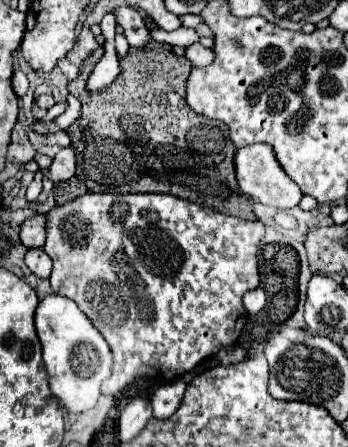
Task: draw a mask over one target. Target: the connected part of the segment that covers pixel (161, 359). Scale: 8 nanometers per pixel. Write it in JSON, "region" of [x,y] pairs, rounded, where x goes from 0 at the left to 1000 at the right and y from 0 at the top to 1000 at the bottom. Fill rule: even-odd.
{"region":[[[253,430],[241,438],[224,438],[178,461],[155,461],[132,479],[132,568],[155,582],[155,604],[144,617],[149,649],[172,662],[207,667],[236,698],[259,711],[259,720],[282,734],[282,743],[310,765],[322,796],[328,796],[328,828],[322,841],[293,859],[293,881],[333,886],[351,877],[368,859],[379,859],[397,841],[431,841],[460,855],[494,855],[500,846],[517,846],[523,837],[557,828],[586,805],[621,796],[632,783],[672,774],[701,720],[707,720],[707,689],[695,680],[695,662],[713,649],[741,644],[741,564],[747,564],[747,537],[759,532],[759,501],[741,497],[707,497],[678,483],[632,479],[609,465],[569,461],[557,452],[506,443],[494,434],[270,434]]]}

